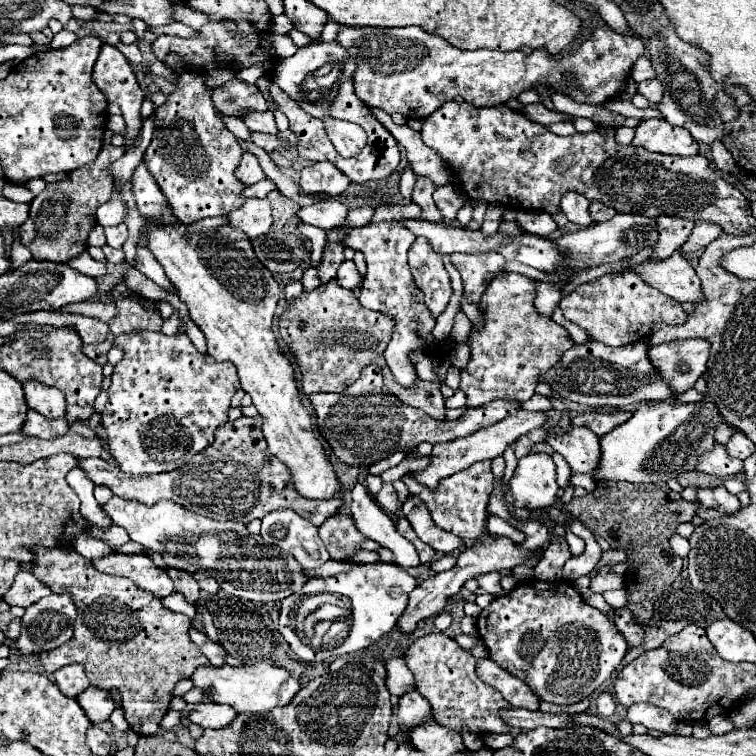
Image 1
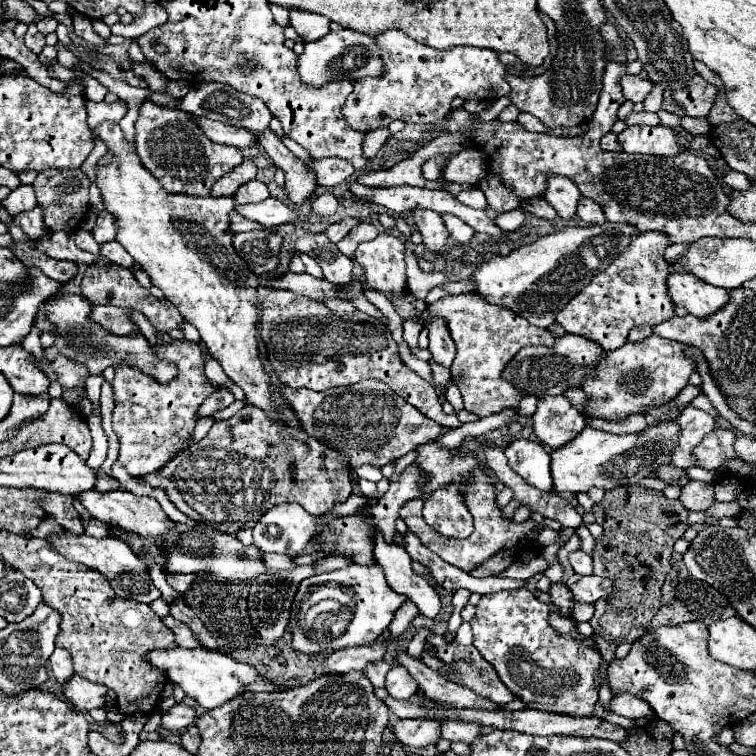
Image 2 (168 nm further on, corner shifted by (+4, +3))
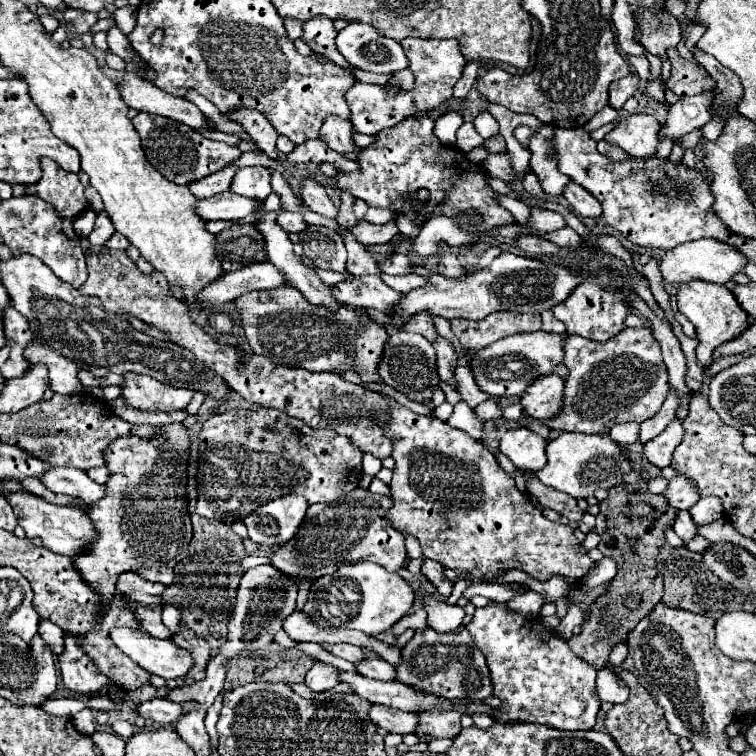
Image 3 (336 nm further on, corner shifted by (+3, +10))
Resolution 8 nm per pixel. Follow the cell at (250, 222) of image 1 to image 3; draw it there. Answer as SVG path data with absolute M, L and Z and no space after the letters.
M262 166L240 168L236 172L236 176L232 178L230 192L238 194L238 196L246 196L246 198L264 200L272 192L270 172L266 168L262 168Z

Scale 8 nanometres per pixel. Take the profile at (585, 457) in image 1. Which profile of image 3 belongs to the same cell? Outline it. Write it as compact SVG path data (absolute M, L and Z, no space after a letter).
M556 374L536 378L520 396L520 404L524 406L524 412L538 420L556 416L562 406L562 390L564 390L562 382L564 380Z

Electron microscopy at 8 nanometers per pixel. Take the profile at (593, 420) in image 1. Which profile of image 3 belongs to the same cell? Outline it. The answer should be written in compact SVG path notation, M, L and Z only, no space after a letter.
M624 422L624 424L616 424L610 430L610 438L618 444L632 444L638 438L638 424L636 422Z

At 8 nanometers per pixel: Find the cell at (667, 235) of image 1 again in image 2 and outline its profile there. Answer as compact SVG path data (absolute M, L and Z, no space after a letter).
M647 231L639 233L633 243L627 247L625 253L621 253L607 269L603 269L581 293L577 293L559 313L557 313L557 323L565 329L565 333L575 333L583 335L591 341L597 341L605 351L615 351L621 345L625 345L627 335L633 327L637 325L659 325L661 321L667 321L675 317L675 303L671 301L667 293L667 275L669 275L669 265L663 257L665 249L669 247L669 237L661 231Z

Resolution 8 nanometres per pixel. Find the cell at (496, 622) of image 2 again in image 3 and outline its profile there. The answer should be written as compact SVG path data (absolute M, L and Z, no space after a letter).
M492 602L474 612L466 630L486 658L494 696L502 700L502 706L492 714L496 722L544 724L558 730L594 728L600 708L600 698L596 698L596 670L580 662L568 650L568 644L556 638L556 632L540 626L538 620L514 614L504 604L494 606Z

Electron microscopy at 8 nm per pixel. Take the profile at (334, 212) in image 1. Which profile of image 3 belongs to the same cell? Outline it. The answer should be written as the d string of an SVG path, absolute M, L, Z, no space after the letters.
M232 192L216 194L216 198L198 200L196 216L204 222L210 220L244 220L256 206L256 200L244 198Z

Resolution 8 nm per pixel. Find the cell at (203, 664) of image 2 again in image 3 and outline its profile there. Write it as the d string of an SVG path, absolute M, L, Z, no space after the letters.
M112 628L112 642L140 668L162 678L180 678L192 668L188 650L178 648L172 640L158 640L144 630Z

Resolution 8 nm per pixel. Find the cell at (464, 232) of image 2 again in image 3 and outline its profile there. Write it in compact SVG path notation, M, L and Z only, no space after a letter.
M436 216L422 226L422 230L416 238L412 238L412 252L420 254L424 258L426 256L436 256L440 244L446 244L446 246L454 248L454 246L470 244L472 238L474 238L472 234L462 230L460 222L456 222L452 218Z

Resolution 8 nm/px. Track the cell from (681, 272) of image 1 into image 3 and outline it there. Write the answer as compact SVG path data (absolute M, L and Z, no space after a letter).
M686 282L684 286L678 288L676 296L678 296L678 310L694 324L694 328L698 332L696 356L698 356L700 366L708 366L710 356L716 346L720 346L722 342L734 340L748 326L748 314L744 314L744 310L740 310L740 304L736 302L734 294L720 284Z

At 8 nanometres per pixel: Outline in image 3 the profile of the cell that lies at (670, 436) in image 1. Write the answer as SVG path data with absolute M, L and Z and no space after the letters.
M562 432L556 440L550 440L546 446L546 466L532 472L536 480L544 486L564 492L572 498L588 498L598 488L612 488L622 482L622 476L628 474L630 462L622 454L622 448L612 442L608 434L578 434L578 432Z

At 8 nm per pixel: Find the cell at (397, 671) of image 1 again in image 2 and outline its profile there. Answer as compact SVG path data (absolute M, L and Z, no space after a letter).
M379 661L379 663L367 665L367 667L365 667L365 673L369 675L369 679L371 679L371 683L373 683L375 687L383 687L383 685L385 685L385 675L387 675L387 671L389 671L391 667L393 667L393 665L387 663L387 661Z

